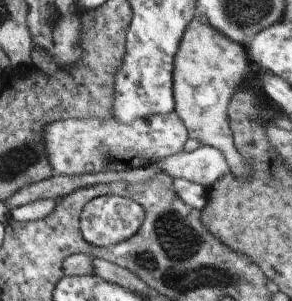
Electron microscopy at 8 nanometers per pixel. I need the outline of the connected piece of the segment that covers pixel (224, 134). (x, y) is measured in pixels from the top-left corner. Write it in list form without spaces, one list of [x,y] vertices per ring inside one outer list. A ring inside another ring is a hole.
[[[195,16],[181,36],[172,63],[174,112],[185,126],[187,137],[195,139],[200,146],[220,151],[240,182],[246,181],[252,168],[234,148],[227,109],[233,90],[247,73],[247,61],[243,47],[227,39],[214,27],[201,23],[199,17]]]

